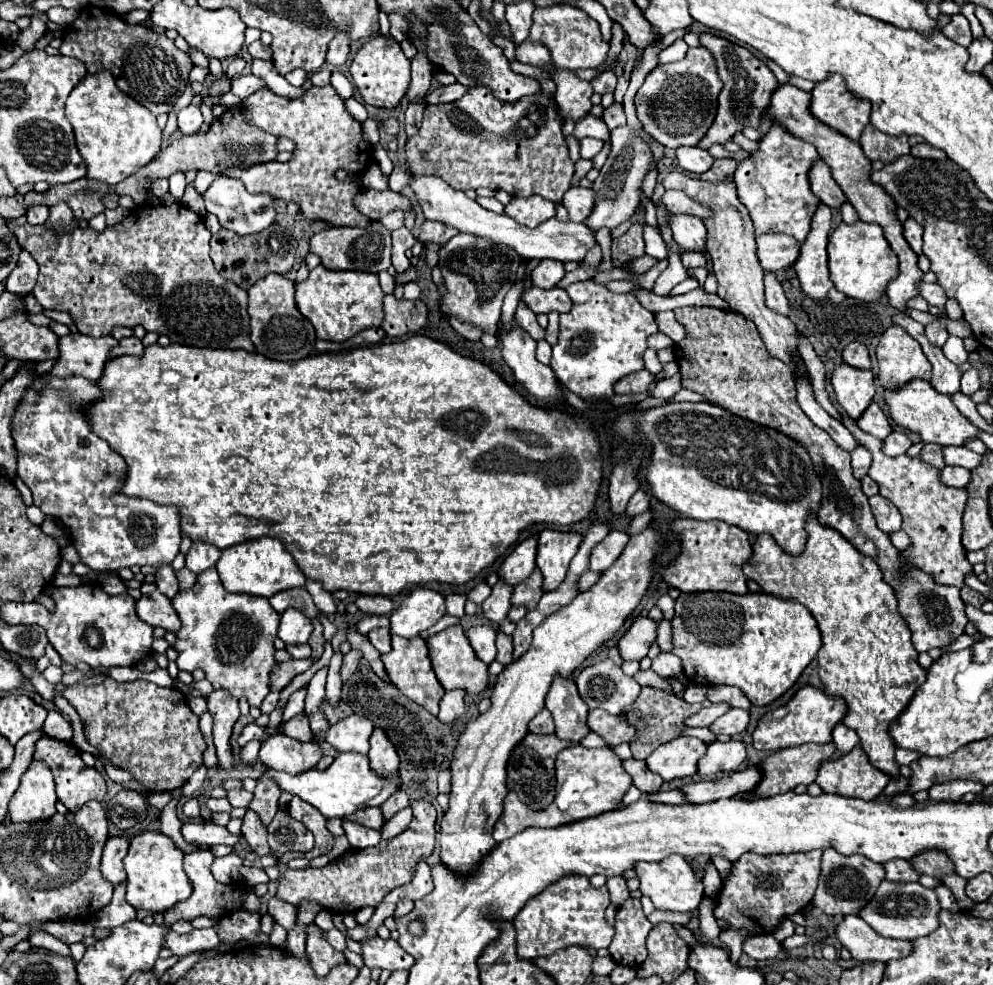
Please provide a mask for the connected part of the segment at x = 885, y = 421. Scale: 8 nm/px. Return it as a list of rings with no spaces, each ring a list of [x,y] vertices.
[[[871,403],[863,415],[857,419],[859,429],[863,429],[865,433],[877,437],[877,439],[885,439],[893,429],[891,429],[891,421],[889,417],[881,411],[881,407],[877,403]]]

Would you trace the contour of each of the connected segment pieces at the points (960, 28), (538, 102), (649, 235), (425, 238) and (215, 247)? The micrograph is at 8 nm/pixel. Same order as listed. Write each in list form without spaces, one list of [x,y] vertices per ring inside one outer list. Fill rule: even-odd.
[[[957,13],[957,15],[951,15],[951,21],[941,29],[949,39],[957,41],[961,47],[969,47],[973,37],[971,37],[971,31],[969,31],[969,21]]]
[[[473,87],[455,103],[427,105],[419,133],[407,141],[407,163],[417,179],[433,175],[457,191],[489,187],[493,191],[503,189],[511,197],[527,197],[537,193],[555,203],[561,201],[563,193],[571,187],[575,173],[575,163],[569,157],[569,147],[555,115],[555,105],[547,95],[541,93],[535,95],[535,99],[521,99],[521,103],[499,103],[487,87]]]
[[[645,225],[645,253],[655,257],[655,259],[665,259],[667,257],[667,247],[665,247],[665,241],[661,237],[661,231],[651,227],[651,225]]]
[[[425,221],[421,225],[421,233],[419,233],[419,241],[423,243],[447,243],[457,231],[453,227],[443,227],[443,223],[431,223],[431,221]]]
[[[273,223],[265,231],[251,235],[237,235],[229,229],[219,229],[211,239],[211,259],[215,269],[229,281],[237,283],[245,291],[267,273],[287,273],[295,263],[297,241],[289,229],[283,229],[279,223]]]

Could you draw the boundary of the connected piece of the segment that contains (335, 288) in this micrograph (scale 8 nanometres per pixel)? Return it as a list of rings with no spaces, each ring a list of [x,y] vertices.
[[[323,265],[309,271],[309,277],[297,285],[297,309],[315,327],[317,339],[343,343],[367,327],[377,327],[383,321],[383,291],[375,273],[363,271],[329,271]]]

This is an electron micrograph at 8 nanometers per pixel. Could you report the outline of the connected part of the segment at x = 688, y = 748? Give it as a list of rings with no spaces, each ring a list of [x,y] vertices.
[[[677,737],[659,745],[645,761],[649,771],[661,775],[663,781],[691,777],[697,771],[697,761],[705,755],[707,745],[695,737]]]

